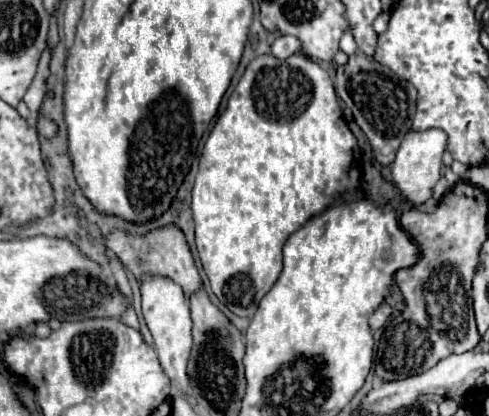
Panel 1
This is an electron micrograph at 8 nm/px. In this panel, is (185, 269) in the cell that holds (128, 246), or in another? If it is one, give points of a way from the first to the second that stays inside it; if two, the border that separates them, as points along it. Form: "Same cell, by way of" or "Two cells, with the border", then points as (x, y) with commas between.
Same cell, by way of (168, 264), (179, 266)

